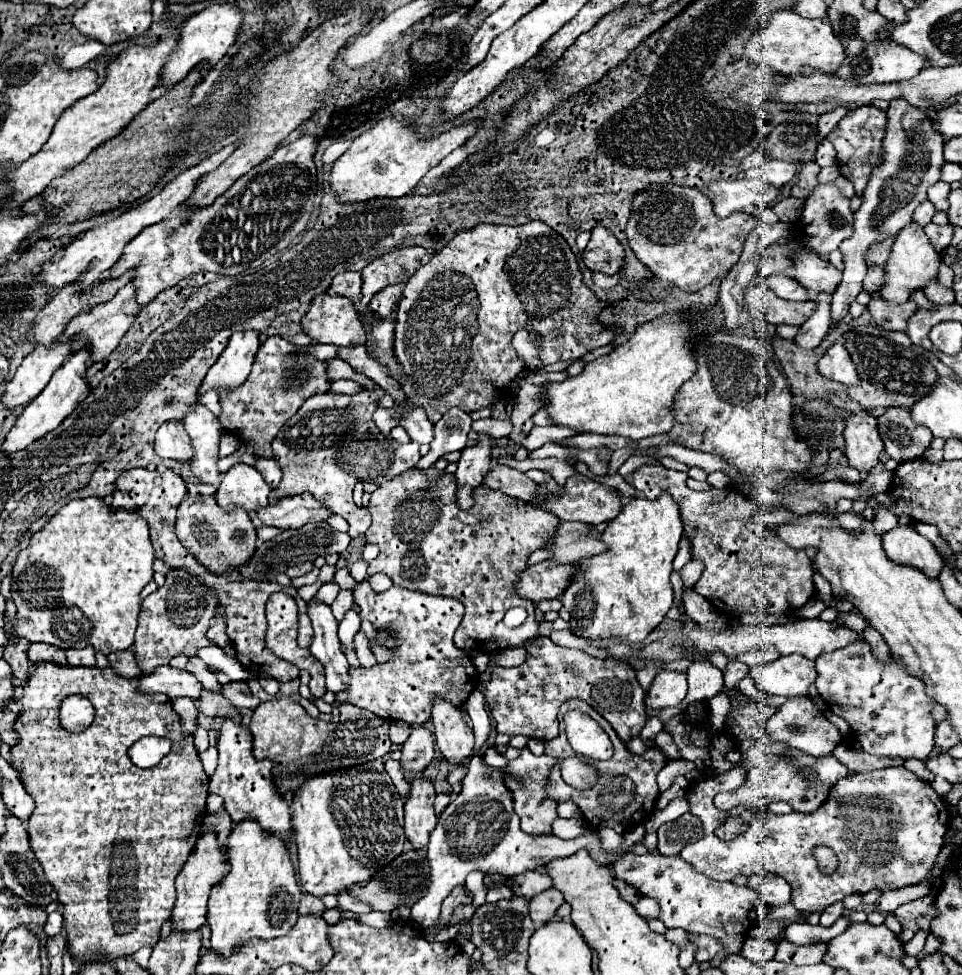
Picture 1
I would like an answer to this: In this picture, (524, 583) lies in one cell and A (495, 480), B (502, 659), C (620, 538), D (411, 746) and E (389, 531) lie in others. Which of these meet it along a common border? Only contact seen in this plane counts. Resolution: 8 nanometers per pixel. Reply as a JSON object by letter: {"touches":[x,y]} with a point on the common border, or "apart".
{"A":"apart","B":"apart","C":{"touches":[569,580]},"D":"apart","E":{"touches":[518,595]}}

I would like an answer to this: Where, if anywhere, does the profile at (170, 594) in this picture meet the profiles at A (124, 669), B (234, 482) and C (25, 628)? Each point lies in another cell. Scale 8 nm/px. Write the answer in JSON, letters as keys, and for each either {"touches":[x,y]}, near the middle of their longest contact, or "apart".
{"A":{"touches":[135,660]},"B":"apart","C":{"touches":[137,623]}}

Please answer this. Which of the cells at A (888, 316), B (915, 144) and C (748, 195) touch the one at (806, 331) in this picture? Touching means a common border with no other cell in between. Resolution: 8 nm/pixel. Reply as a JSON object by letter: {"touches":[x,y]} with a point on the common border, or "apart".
{"A":"apart","B":{"touches":[830,310]},"C":"apart"}

